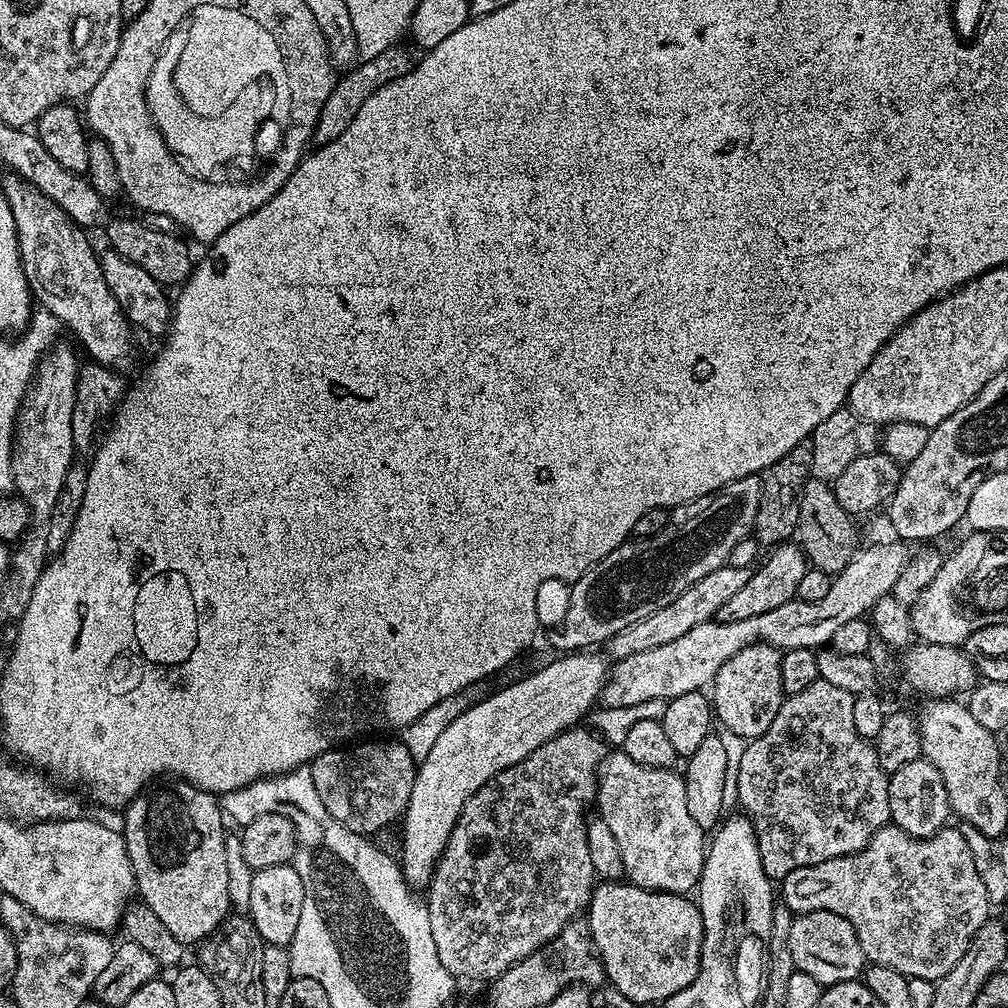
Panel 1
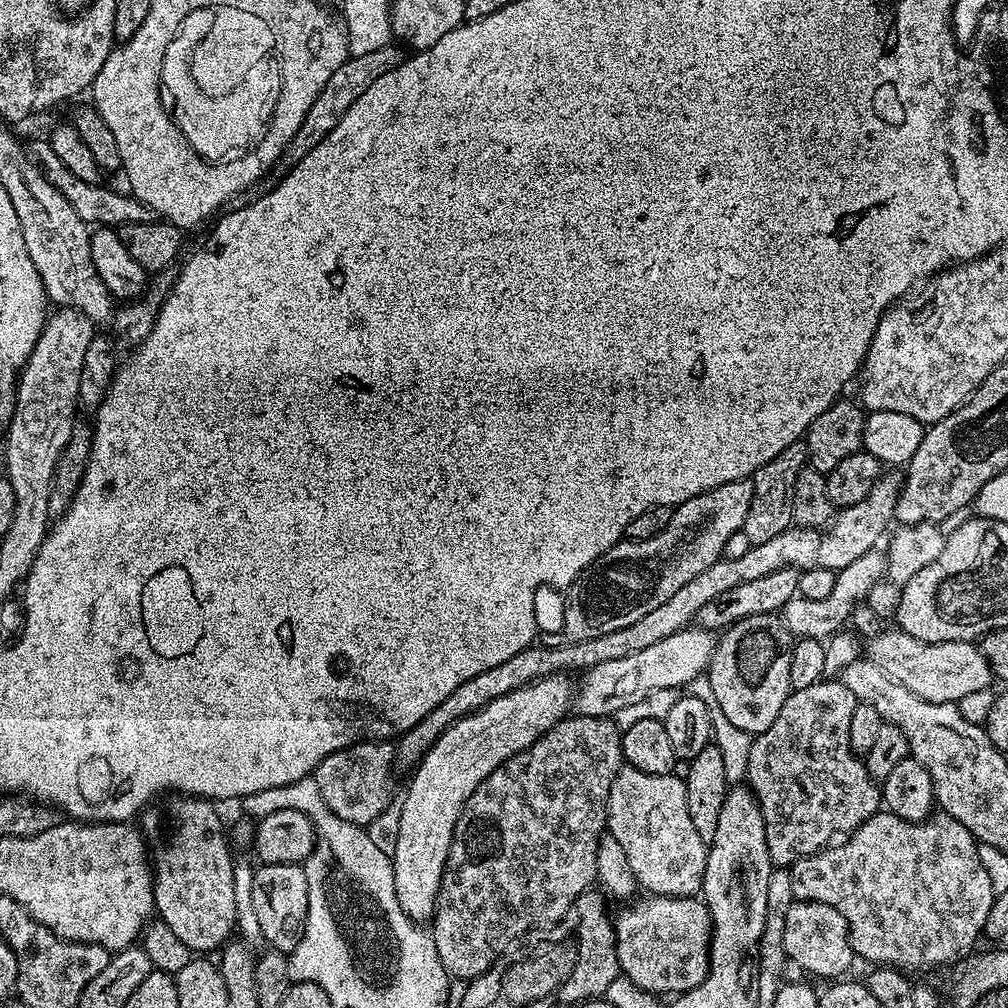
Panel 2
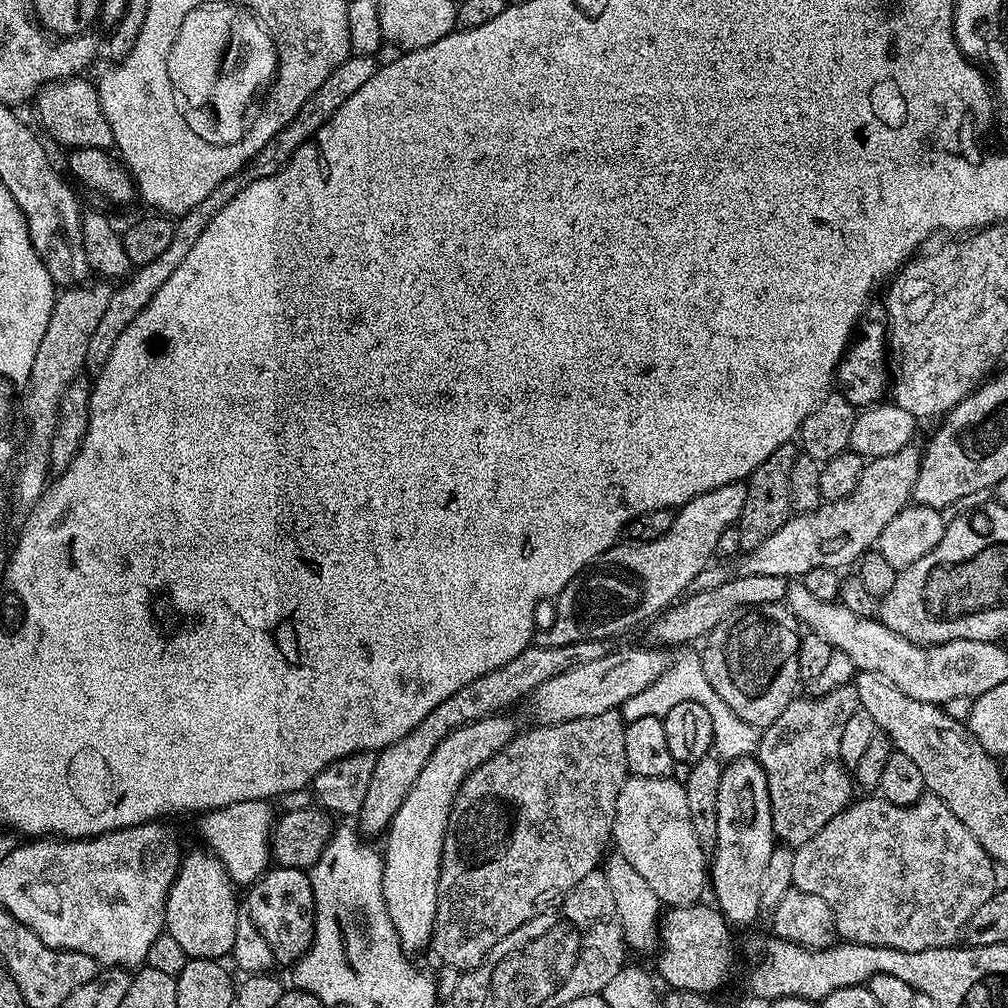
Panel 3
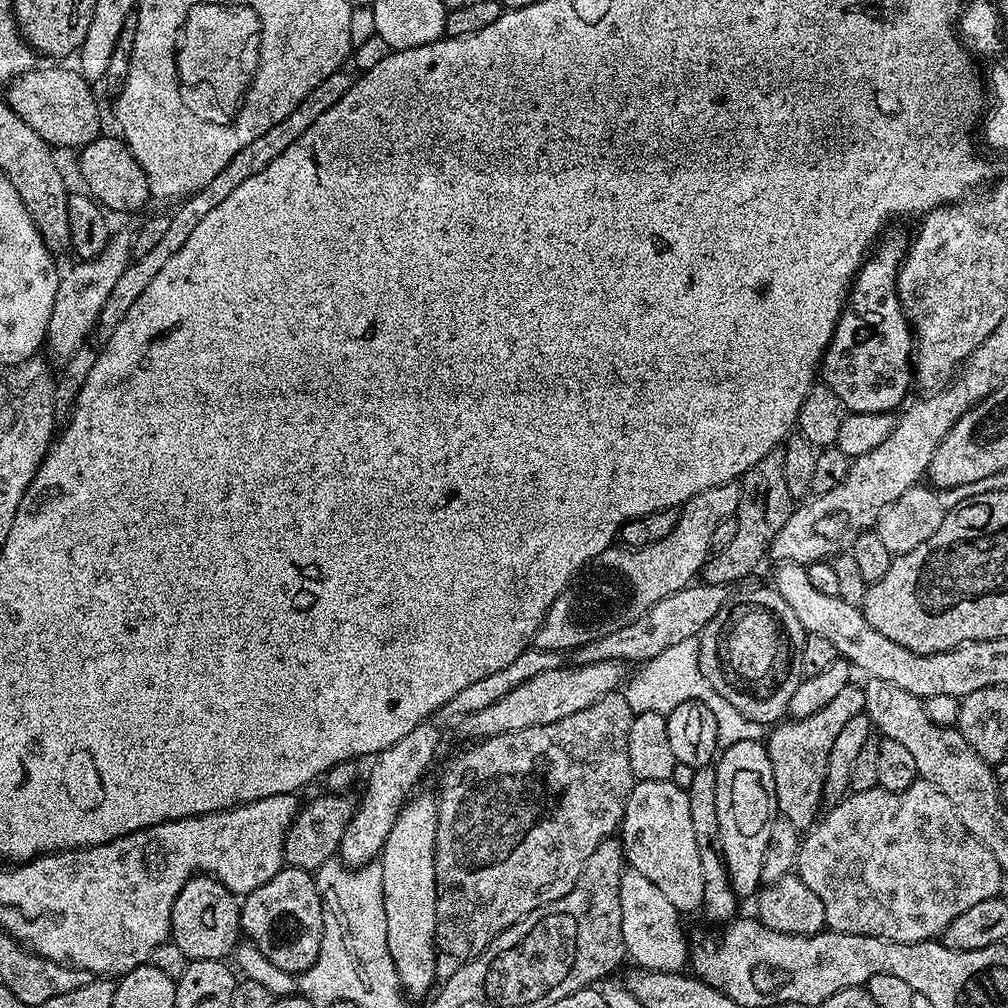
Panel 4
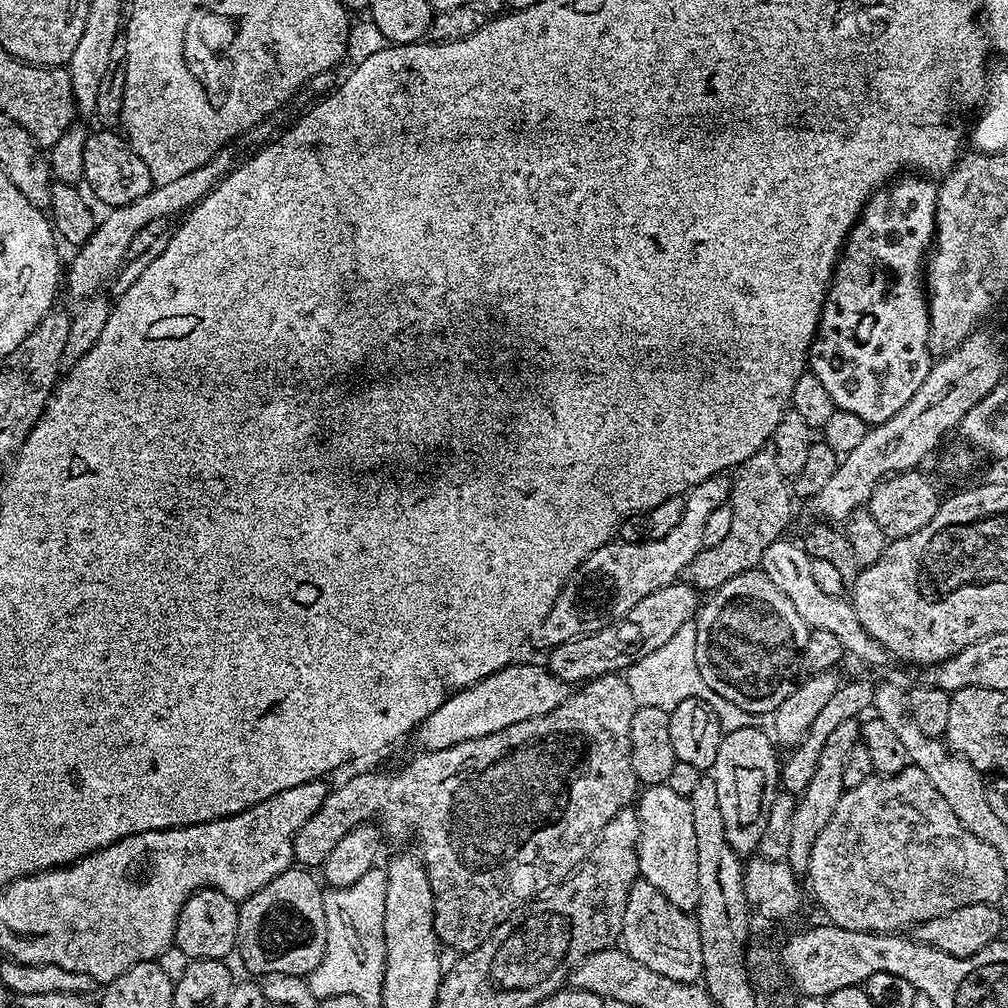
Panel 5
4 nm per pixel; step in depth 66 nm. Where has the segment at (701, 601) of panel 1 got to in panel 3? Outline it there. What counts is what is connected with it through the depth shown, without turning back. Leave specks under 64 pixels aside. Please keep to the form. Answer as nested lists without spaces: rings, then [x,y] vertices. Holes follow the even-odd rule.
[[[909,446],[898,450],[898,454],[868,460],[865,463],[862,474],[858,478],[858,486],[846,498],[821,503],[815,512],[802,512],[789,515],[789,518],[782,527],[774,530],[774,534],[767,536],[756,548],[751,549],[747,554],[741,555],[735,561],[736,569],[728,562],[713,562],[703,568],[694,578],[692,592],[702,592],[704,590],[714,590],[722,586],[727,580],[732,579],[734,572],[737,576],[750,576],[752,574],[774,574],[785,578],[802,578],[810,570],[819,568],[834,568],[844,570],[847,564],[855,565],[865,552],[869,551],[879,541],[882,530],[902,509],[909,507],[912,500],[914,482],[918,482],[918,470],[920,469],[921,449],[916,446]],[[583,640],[574,642],[570,646],[542,646],[539,642],[533,642],[528,645],[526,650],[522,650],[522,654],[510,658],[510,662],[506,662],[506,666],[498,666],[498,670],[490,670],[490,674],[482,674],[482,678],[474,678],[474,682],[466,682],[466,686],[462,686],[462,690],[450,694],[450,698],[446,698],[446,702],[438,702],[438,706],[434,706],[434,710],[430,710],[430,714],[426,714],[426,718],[422,718],[422,722],[418,722],[418,726],[414,726],[414,730],[410,730],[410,734],[402,734],[402,738],[398,738],[398,742],[380,749],[376,756],[374,775],[370,778],[370,790],[366,792],[366,802],[362,804],[358,813],[359,831],[365,837],[376,836],[379,832],[380,835],[387,833],[394,814],[398,814],[398,806],[402,806],[406,794],[410,794],[410,790],[418,782],[418,774],[422,774],[422,766],[426,766],[426,762],[430,762],[432,751],[455,728],[460,728],[463,724],[471,724],[473,720],[485,720],[488,716],[503,713],[511,704],[518,703],[523,696],[524,699],[531,697],[533,690],[542,686],[542,682],[547,682],[549,678],[558,678],[558,674],[562,674],[566,670],[574,670],[574,666],[582,666],[582,662],[594,662],[597,658],[605,656],[609,650],[610,644],[606,640]]]

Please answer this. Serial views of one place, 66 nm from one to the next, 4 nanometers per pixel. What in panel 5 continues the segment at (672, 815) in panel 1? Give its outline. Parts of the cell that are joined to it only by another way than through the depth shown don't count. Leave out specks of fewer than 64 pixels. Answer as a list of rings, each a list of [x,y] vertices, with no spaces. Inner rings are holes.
[[[671,783],[653,784],[639,793],[640,843],[636,846],[638,866],[640,876],[647,884],[654,886],[654,890],[678,906],[678,910],[692,914],[700,905],[694,814],[690,810],[687,795],[683,791],[675,792],[672,787]]]

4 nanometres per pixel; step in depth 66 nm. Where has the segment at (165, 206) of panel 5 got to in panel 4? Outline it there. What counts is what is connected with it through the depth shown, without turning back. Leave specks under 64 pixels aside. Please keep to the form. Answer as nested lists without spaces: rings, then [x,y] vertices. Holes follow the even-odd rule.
[[[113,231],[108,237],[108,244],[92,260],[80,260],[67,273],[60,277],[60,285],[54,294],[54,310],[50,314],[50,326],[46,337],[46,348],[59,358],[70,358],[79,348],[85,347],[87,336],[100,323],[100,311],[106,298],[110,298],[110,290],[122,278],[122,270],[126,270],[134,260],[134,236],[130,231]]]

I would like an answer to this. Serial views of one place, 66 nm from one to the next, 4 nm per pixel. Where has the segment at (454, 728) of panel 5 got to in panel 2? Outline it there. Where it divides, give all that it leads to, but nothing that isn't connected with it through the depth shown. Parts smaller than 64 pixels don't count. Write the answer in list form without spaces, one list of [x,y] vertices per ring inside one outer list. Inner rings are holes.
[[[689,626],[662,638],[662,642],[654,642],[654,646],[646,650],[638,650],[638,654],[626,654],[626,658],[611,662],[598,662],[579,677],[580,684],[578,680],[574,692],[575,711],[581,716],[612,718],[618,710],[622,710],[622,706],[634,706],[634,702],[642,702],[654,694],[654,690],[683,689],[683,684],[699,676],[701,679],[707,673],[717,643],[717,637],[709,629]]]

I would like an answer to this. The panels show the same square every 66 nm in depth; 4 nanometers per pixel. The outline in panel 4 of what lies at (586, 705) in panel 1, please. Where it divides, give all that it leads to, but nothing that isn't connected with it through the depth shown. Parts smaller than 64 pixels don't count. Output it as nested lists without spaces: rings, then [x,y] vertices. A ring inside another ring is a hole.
[[[416,794],[409,799],[397,814],[394,830],[390,830],[390,838],[386,838],[384,851],[378,860],[382,866],[386,942],[390,946],[390,958],[394,958],[394,966],[398,970],[401,989],[409,997],[424,995],[427,997],[437,983],[436,801],[435,795]]]

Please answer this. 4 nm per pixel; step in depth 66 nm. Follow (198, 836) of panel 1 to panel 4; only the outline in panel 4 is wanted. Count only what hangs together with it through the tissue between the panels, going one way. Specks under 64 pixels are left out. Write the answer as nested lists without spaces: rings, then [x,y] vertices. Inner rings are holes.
[[[201,874],[189,880],[172,907],[171,943],[176,944],[189,961],[231,957],[242,940],[240,906],[241,901],[213,876]]]

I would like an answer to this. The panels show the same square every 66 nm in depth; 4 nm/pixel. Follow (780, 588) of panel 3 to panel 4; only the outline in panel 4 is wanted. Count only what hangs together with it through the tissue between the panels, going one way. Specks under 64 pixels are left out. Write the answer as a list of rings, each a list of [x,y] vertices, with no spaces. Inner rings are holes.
[[[693,582],[688,587],[654,602],[654,606],[650,606],[637,620],[622,626],[622,630],[614,630],[614,634],[606,634],[594,642],[575,649],[575,663],[594,664],[607,660],[643,662],[650,658],[658,658],[658,654],[662,654],[662,650],[668,649],[669,646],[674,646],[691,636],[699,637],[706,622],[710,622],[710,618],[718,614],[718,610],[729,595],[729,589],[725,585]]]

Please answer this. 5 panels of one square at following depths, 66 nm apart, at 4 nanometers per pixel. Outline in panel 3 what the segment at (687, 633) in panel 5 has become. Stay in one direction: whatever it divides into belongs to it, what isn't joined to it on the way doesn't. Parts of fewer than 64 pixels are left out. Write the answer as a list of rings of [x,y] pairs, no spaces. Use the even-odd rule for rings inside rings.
[[[692,650],[681,651],[684,653],[674,660],[674,666],[665,668],[659,678],[650,682],[650,686],[646,686],[638,694],[634,694],[634,698],[626,698],[626,702],[618,709],[620,715],[624,717],[625,721],[650,718],[651,716],[662,718],[666,714],[670,714],[670,710],[674,706],[679,706],[681,702],[698,702],[702,706],[706,706],[712,719],[712,725],[716,731],[714,752],[721,761],[727,762],[753,755],[760,746],[761,729],[755,728],[750,722],[742,722],[742,718],[738,718],[738,714],[734,714],[734,710],[730,710],[730,706],[726,706],[726,702],[722,702],[722,698],[718,698],[718,690],[714,690],[714,686],[710,686],[710,681],[706,678],[706,670],[702,670],[700,656],[688,651]]]

